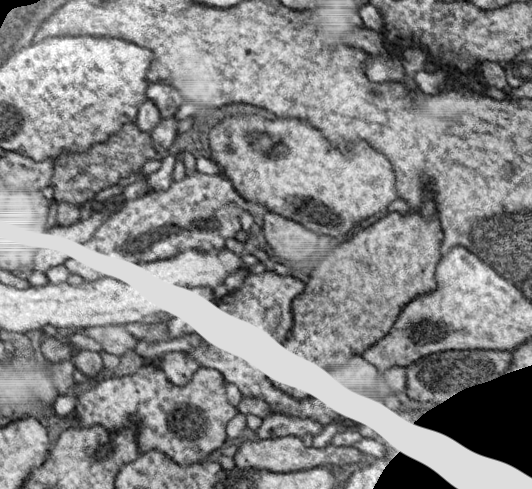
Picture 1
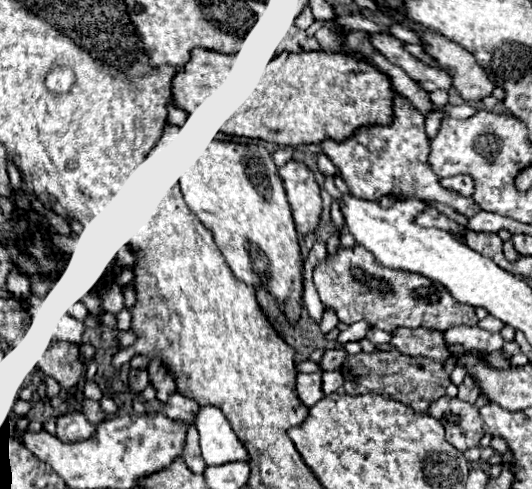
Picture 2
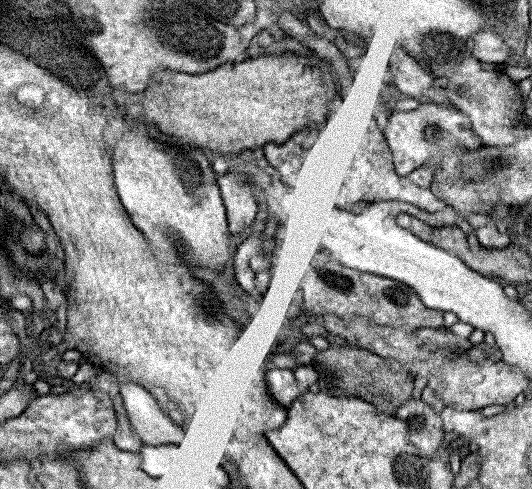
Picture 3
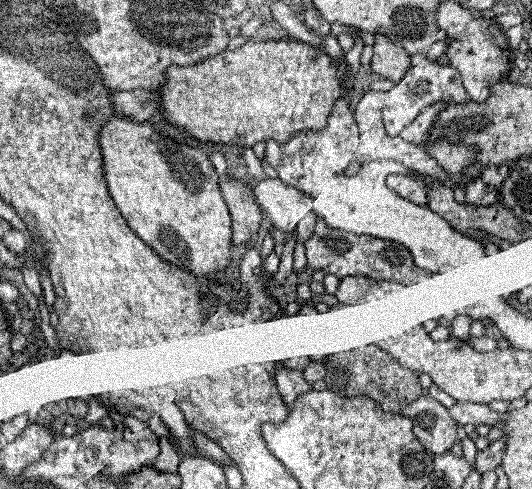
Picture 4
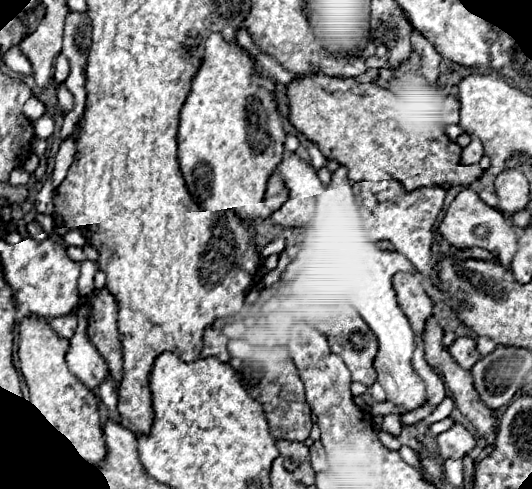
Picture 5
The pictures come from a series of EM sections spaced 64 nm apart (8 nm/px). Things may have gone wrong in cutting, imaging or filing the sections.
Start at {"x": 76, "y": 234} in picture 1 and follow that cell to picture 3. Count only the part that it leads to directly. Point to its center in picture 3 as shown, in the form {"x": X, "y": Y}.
{"x": 446, "y": 340}

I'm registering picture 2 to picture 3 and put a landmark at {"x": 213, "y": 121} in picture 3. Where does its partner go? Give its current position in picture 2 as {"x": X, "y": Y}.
{"x": 271, "y": 111}

